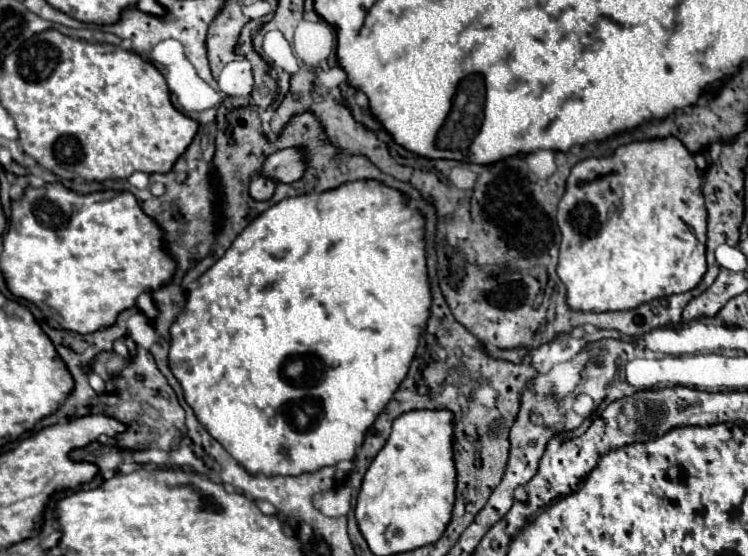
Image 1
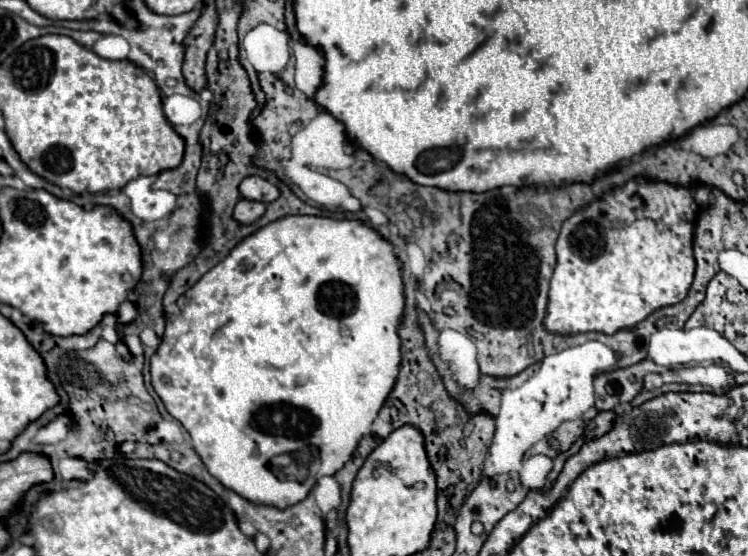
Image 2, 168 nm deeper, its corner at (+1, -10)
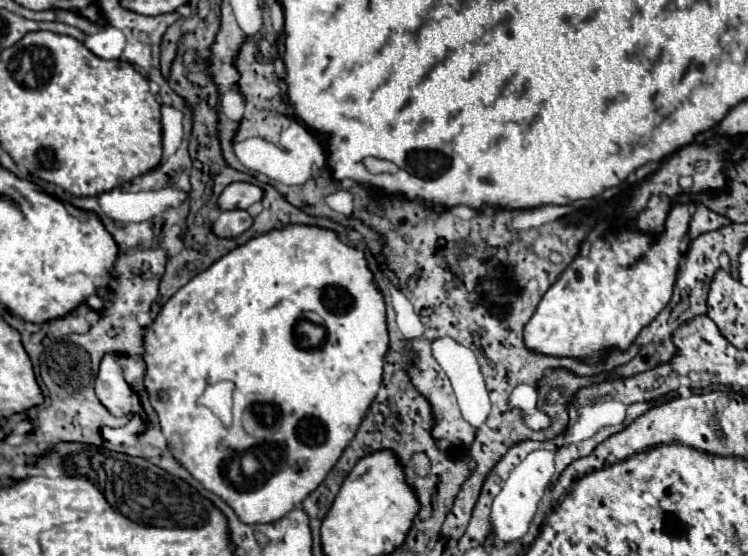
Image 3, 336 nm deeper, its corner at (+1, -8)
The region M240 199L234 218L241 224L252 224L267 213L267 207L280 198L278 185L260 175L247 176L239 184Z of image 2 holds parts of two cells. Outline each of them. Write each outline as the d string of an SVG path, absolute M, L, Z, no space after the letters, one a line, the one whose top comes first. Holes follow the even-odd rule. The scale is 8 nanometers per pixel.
M260 175L247 176L239 184L240 198L257 200L266 203L268 206L280 198L281 191L278 185L271 183L266 177Z
M240 198L234 209L234 218L241 224L252 224L267 213L267 207L264 202Z

